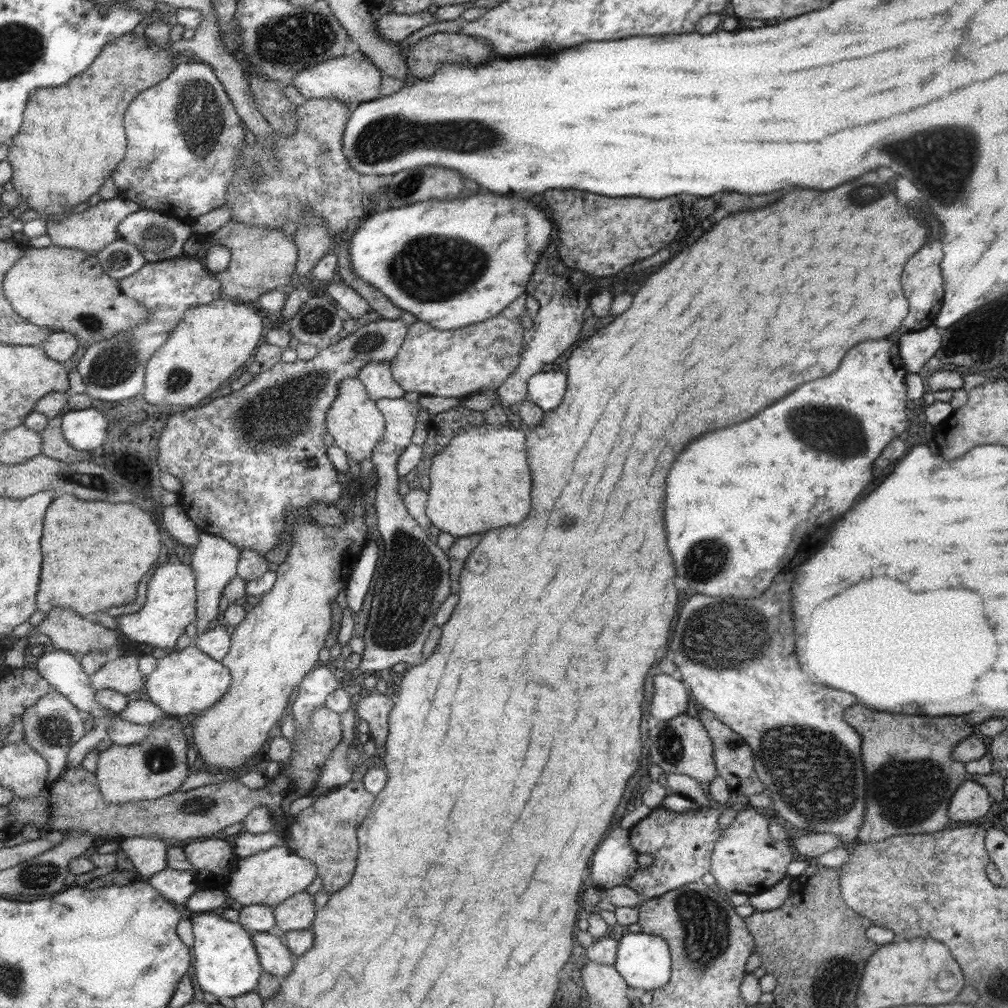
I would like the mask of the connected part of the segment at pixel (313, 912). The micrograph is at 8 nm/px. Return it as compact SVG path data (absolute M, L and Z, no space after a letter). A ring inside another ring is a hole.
M306 891L296 893L287 901L274 906L276 926L282 932L306 930L318 916L315 899Z

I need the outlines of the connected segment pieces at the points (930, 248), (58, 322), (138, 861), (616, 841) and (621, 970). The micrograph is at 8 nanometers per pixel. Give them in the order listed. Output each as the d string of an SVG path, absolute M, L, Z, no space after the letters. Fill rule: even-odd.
M928 242L912 262L908 262L908 270L904 270L904 290L908 290L908 302L912 302L912 314L908 314L908 322L904 326L908 330L924 330L932 326L932 322L939 316L942 298L946 290L942 288L942 274L940 274L940 260L942 260L942 244L940 242Z
M54 244L45 248L26 248L22 260L10 270L5 281L6 294L18 313L32 324L50 326L52 332L70 332L81 340L81 346L90 349L98 342L110 340L134 326L142 324L148 309L135 298L124 293L123 282L113 278L100 262L99 255L90 254L79 248L64 248Z
M134 836L124 839L120 844L134 864L138 879L148 881L152 875L167 867L168 848L160 839L153 836Z
M617 827L608 834L592 858L590 884L602 891L626 885L638 867L638 852L632 848L629 830Z
M629 933L623 936L618 944L615 967L618 974L632 988L656 990L666 986L671 980L671 948L661 936L654 934Z

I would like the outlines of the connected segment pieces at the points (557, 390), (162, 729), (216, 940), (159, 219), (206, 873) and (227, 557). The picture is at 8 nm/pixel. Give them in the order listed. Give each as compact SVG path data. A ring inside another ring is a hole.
M542 370L528 381L529 398L545 413L563 404L566 388L566 374L562 372Z
M172 716L162 719L162 725L152 726L146 739L138 744L113 744L101 753L97 773L104 798L114 804L128 804L140 800L155 800L174 793L188 776L186 752L188 738L182 732L182 724Z
M200 914L191 920L194 934L194 953L196 953L196 978L202 990L221 997L236 998L251 993L259 984L263 967L258 950L252 942L252 934L238 922L225 919L216 914Z
M140 209L120 225L122 237L134 244L147 262L162 262L182 254L190 225L152 210Z
M215 836L189 843L183 850L194 865L193 873L201 887L222 888L228 882L232 868L238 865L238 855L232 852L232 846L224 839L216 840Z
M201 533L196 544L191 565L196 571L196 590L199 590L198 636L208 632L208 624L220 614L220 598L229 581L237 576L236 566L239 564L240 548L232 545L228 539L219 535Z

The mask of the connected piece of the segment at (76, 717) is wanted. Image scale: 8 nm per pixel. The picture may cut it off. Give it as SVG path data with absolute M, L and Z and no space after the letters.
M53 690L44 696L33 708L28 709L24 720L26 741L43 754L51 764L51 774L48 784L52 785L65 776L69 754L90 731L86 729L86 716L62 692Z

